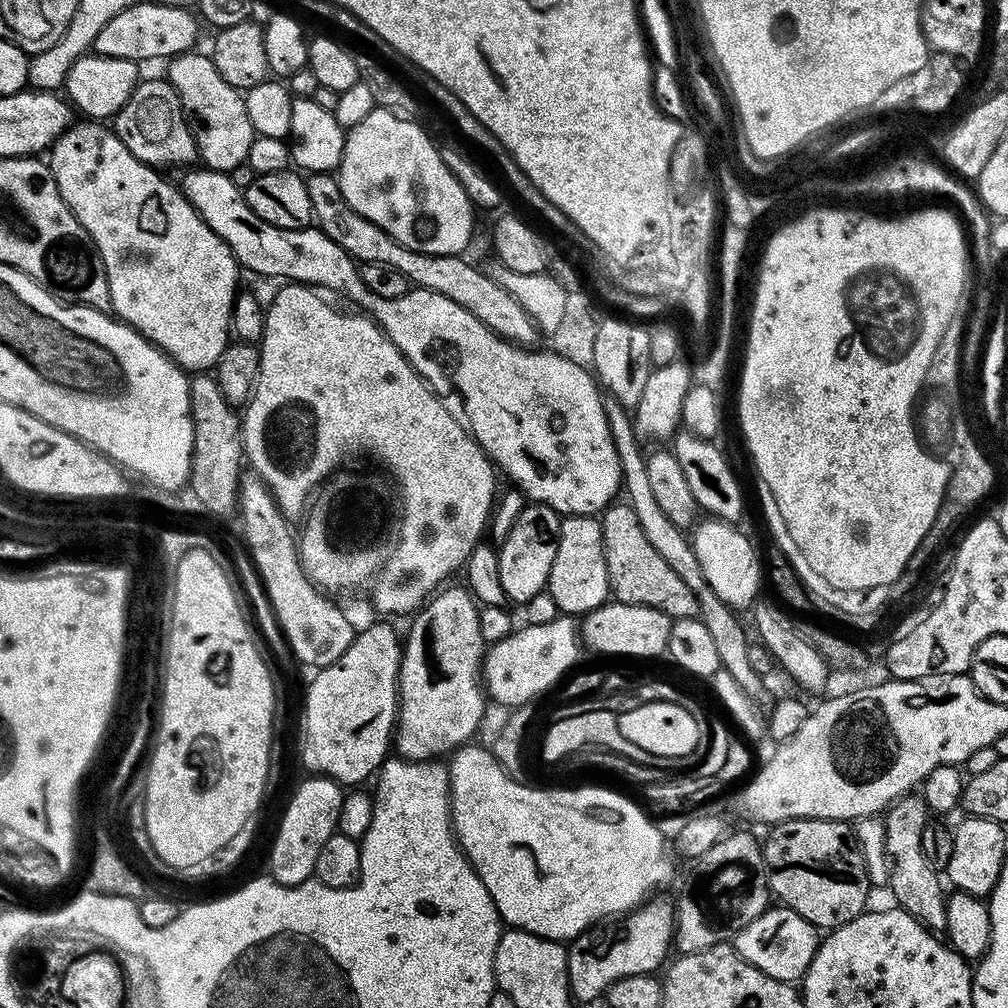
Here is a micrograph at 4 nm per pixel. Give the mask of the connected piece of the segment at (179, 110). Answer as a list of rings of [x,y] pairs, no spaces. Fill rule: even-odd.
[[[141,79],[130,94],[126,106],[122,106],[122,110],[118,110],[116,115],[111,117],[110,127],[126,146],[126,150],[130,150],[134,158],[140,159],[151,168],[184,170],[197,163],[196,138],[190,127],[189,117],[180,104],[176,87],[168,83],[167,79]]]

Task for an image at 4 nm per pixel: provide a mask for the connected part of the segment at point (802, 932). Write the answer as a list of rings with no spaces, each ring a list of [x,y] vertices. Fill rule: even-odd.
[[[772,906],[756,917],[751,924],[739,930],[732,939],[732,945],[739,956],[756,969],[777,978],[778,981],[792,984],[807,972],[819,948],[819,941],[819,929],[802,918],[797,911],[783,906]]]

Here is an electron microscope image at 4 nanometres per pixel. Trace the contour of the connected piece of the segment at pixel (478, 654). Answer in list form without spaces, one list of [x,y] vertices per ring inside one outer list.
[[[449,585],[444,589],[441,589],[438,593],[435,593],[428,601],[426,605],[423,605],[414,615],[413,622],[410,626],[408,636],[405,635],[401,655],[400,655],[400,668],[399,678],[397,680],[397,719],[396,727],[394,729],[394,750],[395,753],[405,760],[412,760],[416,763],[425,763],[437,759],[438,755],[447,755],[456,748],[466,744],[473,736],[471,736],[478,724],[481,722],[484,712],[486,710],[486,696],[484,688],[481,682],[483,657],[486,652],[486,643],[480,634],[479,626],[479,609],[472,594],[465,587]]]

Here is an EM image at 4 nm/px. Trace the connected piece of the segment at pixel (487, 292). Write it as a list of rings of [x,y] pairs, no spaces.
[[[312,174],[307,177],[306,183],[308,185],[309,198],[312,203],[312,215],[315,223],[321,232],[327,234],[334,242],[338,242],[338,246],[342,246],[342,250],[346,250],[353,260],[366,264],[370,262],[382,262],[386,266],[394,266],[398,270],[402,270],[402,274],[406,274],[408,281],[415,285],[415,287],[425,288],[431,292],[442,294],[446,298],[458,302],[458,306],[470,310],[470,314],[474,314],[474,318],[478,318],[478,322],[485,324],[494,334],[503,336],[505,340],[511,340],[517,346],[535,345],[532,343],[535,342],[536,336],[538,337],[538,329],[530,314],[515,300],[514,295],[508,293],[488,272],[479,272],[470,261],[464,260],[466,258],[463,255],[435,256],[430,253],[415,252],[404,245],[400,245],[390,234],[384,232],[374,222],[362,218],[362,214],[358,214],[344,201],[344,197],[340,195],[335,175]]]

